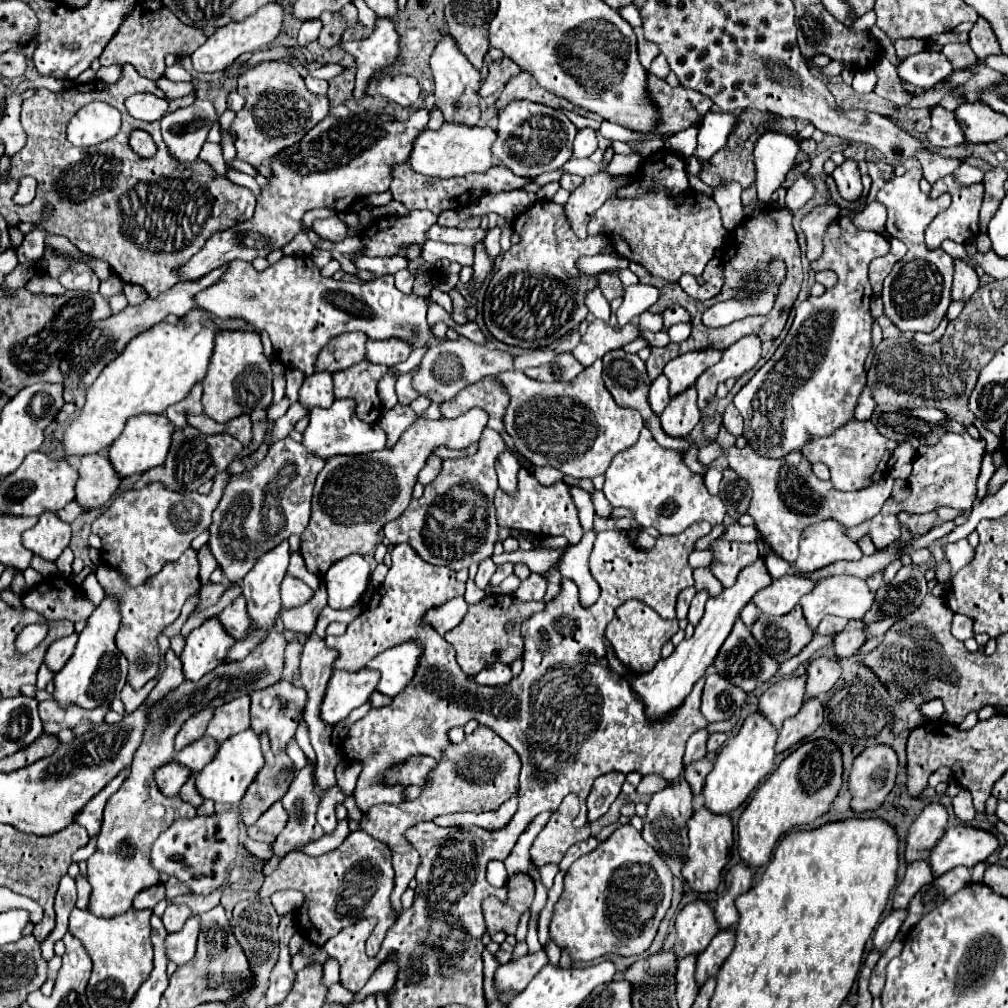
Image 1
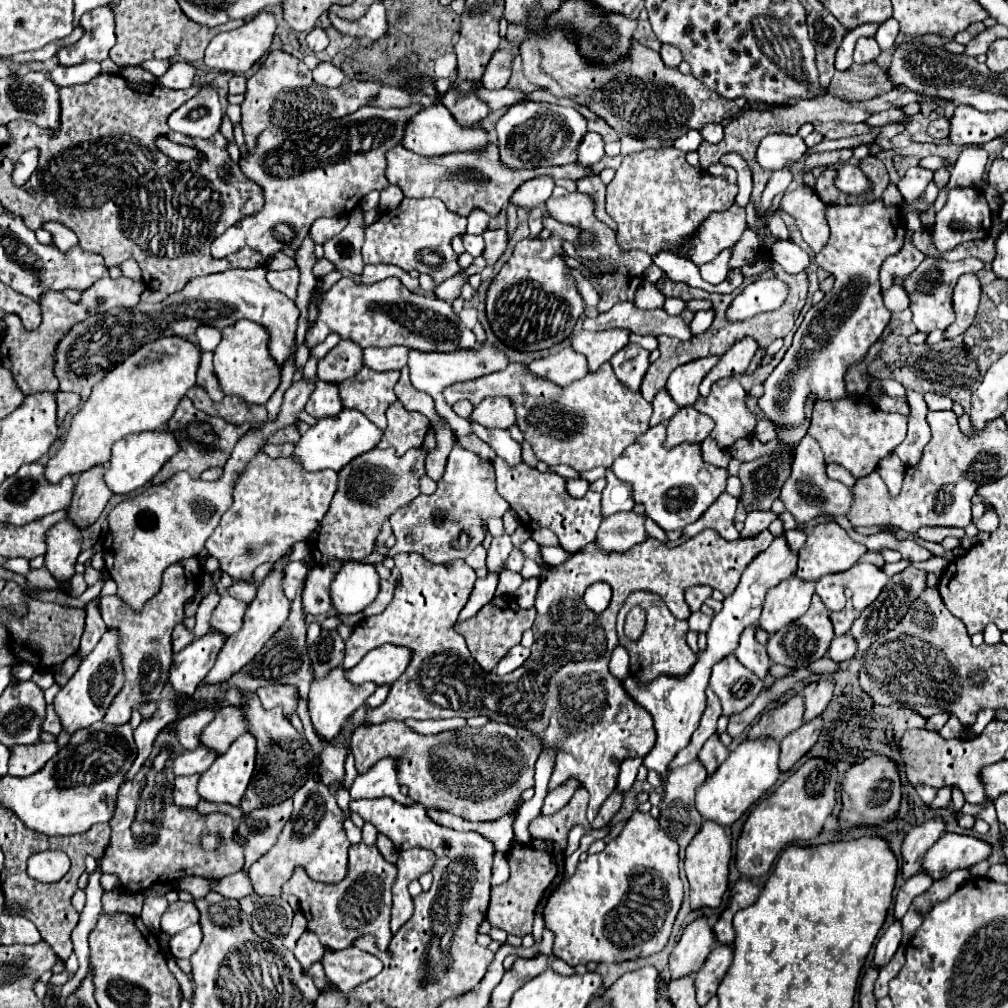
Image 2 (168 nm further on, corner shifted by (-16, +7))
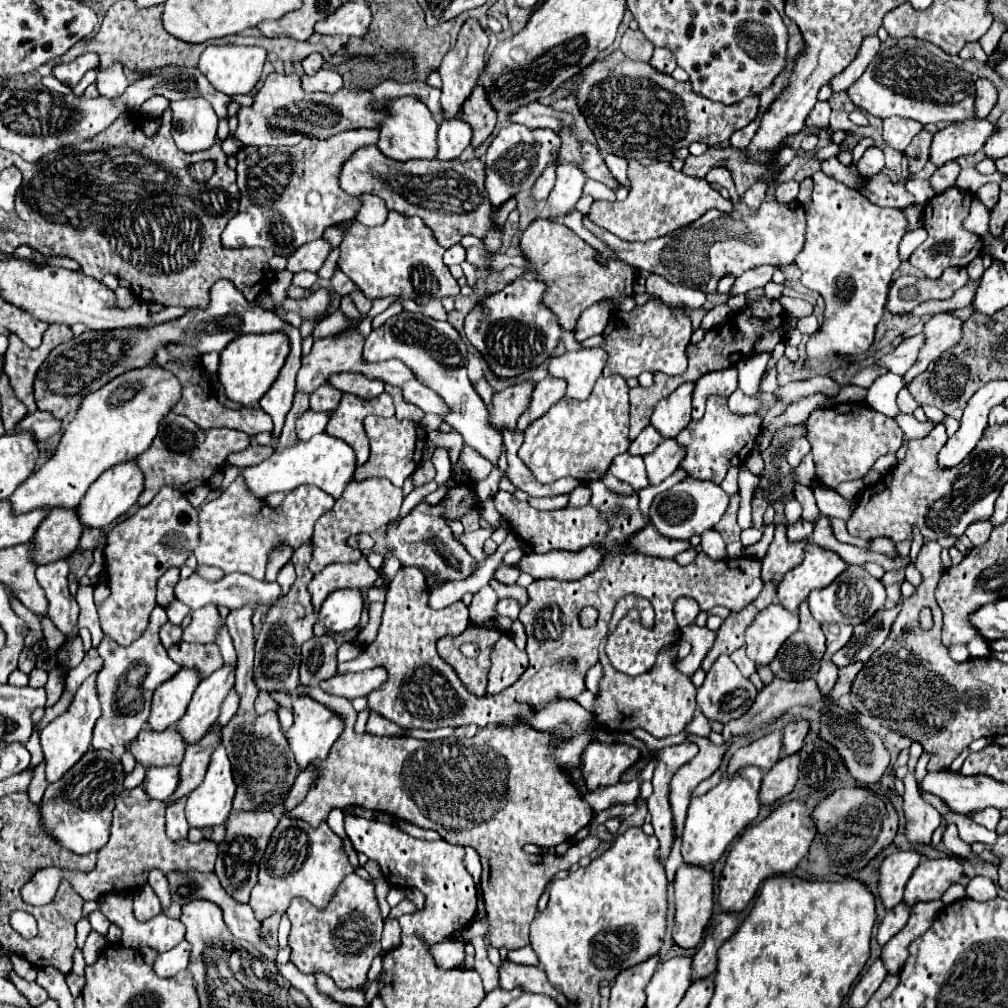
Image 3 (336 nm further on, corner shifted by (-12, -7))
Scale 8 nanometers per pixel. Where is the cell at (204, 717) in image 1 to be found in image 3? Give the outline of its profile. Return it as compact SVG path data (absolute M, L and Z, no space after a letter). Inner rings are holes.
M168 728L164 732L142 730L136 740L126 746L126 750L130 750L134 760L144 768L178 766L182 762L186 744L174 728Z

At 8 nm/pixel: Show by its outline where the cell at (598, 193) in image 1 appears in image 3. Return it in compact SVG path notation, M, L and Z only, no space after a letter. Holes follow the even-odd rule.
M544 218L534 220L520 236L520 250L530 264L528 272L532 274L532 278L540 280L546 286L544 304L556 314L562 330L574 328L580 312L598 300L632 296L636 270L632 266L626 266L624 262L608 262L608 266L600 266L594 260L598 252L562 222L550 222Z

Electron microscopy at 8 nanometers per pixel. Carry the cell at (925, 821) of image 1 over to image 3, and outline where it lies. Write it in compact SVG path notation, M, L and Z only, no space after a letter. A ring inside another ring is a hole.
M896 852L890 854L882 866L880 866L880 878L878 878L878 896L884 904L884 908L894 908L902 902L904 886L914 872L914 868L920 862L918 852Z

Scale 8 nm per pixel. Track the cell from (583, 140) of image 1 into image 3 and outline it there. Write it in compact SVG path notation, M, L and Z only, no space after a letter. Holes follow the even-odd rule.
M560 164L556 168L556 184L548 196L548 216L546 218L552 222L564 218L574 208L578 198L582 196L584 182L586 178L576 164Z

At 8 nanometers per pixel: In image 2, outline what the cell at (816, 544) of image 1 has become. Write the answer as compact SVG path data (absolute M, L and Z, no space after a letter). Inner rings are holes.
M822 522L822 524L814 526L812 532L808 532L808 540L806 540L806 544L800 550L796 576L802 578L802 580L818 580L824 574L844 572L852 564L856 564L866 552L868 552L868 548L864 544L854 542L840 524L836 524L836 522Z

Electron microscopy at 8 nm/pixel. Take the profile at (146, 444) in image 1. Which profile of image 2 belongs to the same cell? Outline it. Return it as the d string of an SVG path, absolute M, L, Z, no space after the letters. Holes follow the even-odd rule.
M166 428L156 430L156 432L138 432L136 436L126 436L124 440L116 442L112 448L112 458L110 458L110 468L104 474L106 484L116 492L116 494L130 494L138 488L142 488L146 482L152 480L152 476L180 450L176 444L176 438L172 432Z

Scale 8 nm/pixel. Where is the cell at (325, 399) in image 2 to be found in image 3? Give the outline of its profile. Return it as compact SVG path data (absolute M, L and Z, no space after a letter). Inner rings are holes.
M306 410L296 420L296 436L298 436L298 440L310 440L312 436L324 432L326 424L328 424L328 414Z

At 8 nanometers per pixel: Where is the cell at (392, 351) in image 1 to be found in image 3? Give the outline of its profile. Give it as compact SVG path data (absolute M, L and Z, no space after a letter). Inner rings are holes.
M352 372L334 374L328 378L328 384L334 386L336 390L340 390L342 394L354 394L354 396L364 398L364 400L376 398L378 394L384 392L384 382L368 380L362 374L352 374Z

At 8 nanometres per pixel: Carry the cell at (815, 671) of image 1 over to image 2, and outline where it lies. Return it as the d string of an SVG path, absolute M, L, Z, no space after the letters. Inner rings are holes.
M826 680L826 682L810 682L804 690L804 700L806 700L806 714L804 720L812 720L818 714L822 714L826 710L826 706L830 704L832 696L834 696L834 682Z

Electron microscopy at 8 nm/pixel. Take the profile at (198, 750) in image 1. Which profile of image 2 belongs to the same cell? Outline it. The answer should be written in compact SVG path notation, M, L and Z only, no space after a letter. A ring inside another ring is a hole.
M202 744L196 750L186 750L184 754L180 754L174 760L174 774L176 776L188 776L188 774L202 774L208 770L208 766L212 766L212 762L216 760L214 752L208 752L208 748L204 748Z

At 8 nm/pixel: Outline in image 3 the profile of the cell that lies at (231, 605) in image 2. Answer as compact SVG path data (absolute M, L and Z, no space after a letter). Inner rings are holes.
M208 604L200 610L192 612L192 622L188 628L184 628L182 640L184 642L194 642L194 644L208 644L214 642L216 630L224 624L224 620L218 614L218 608Z

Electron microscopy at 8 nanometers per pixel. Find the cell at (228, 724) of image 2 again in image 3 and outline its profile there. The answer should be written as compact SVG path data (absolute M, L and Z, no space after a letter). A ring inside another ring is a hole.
M210 732L198 744L186 748L184 760L180 764L180 786L174 790L172 798L164 800L166 806L170 806L172 802L176 802L176 798L182 798L182 796L190 794L204 780L204 772L208 768L210 754L212 754L212 750L216 748L218 742L220 740Z

